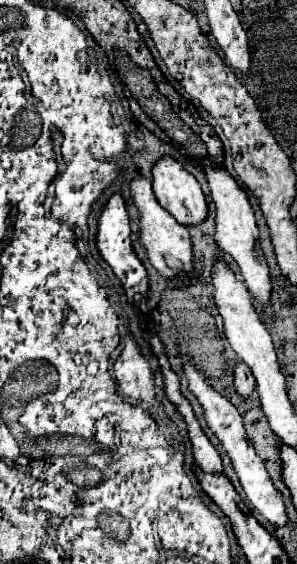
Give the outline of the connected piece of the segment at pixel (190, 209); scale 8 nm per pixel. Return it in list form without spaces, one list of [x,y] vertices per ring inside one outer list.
[[[164,155],[152,167],[152,189],[158,203],[182,225],[200,225],[206,217],[206,197],[192,173]]]

